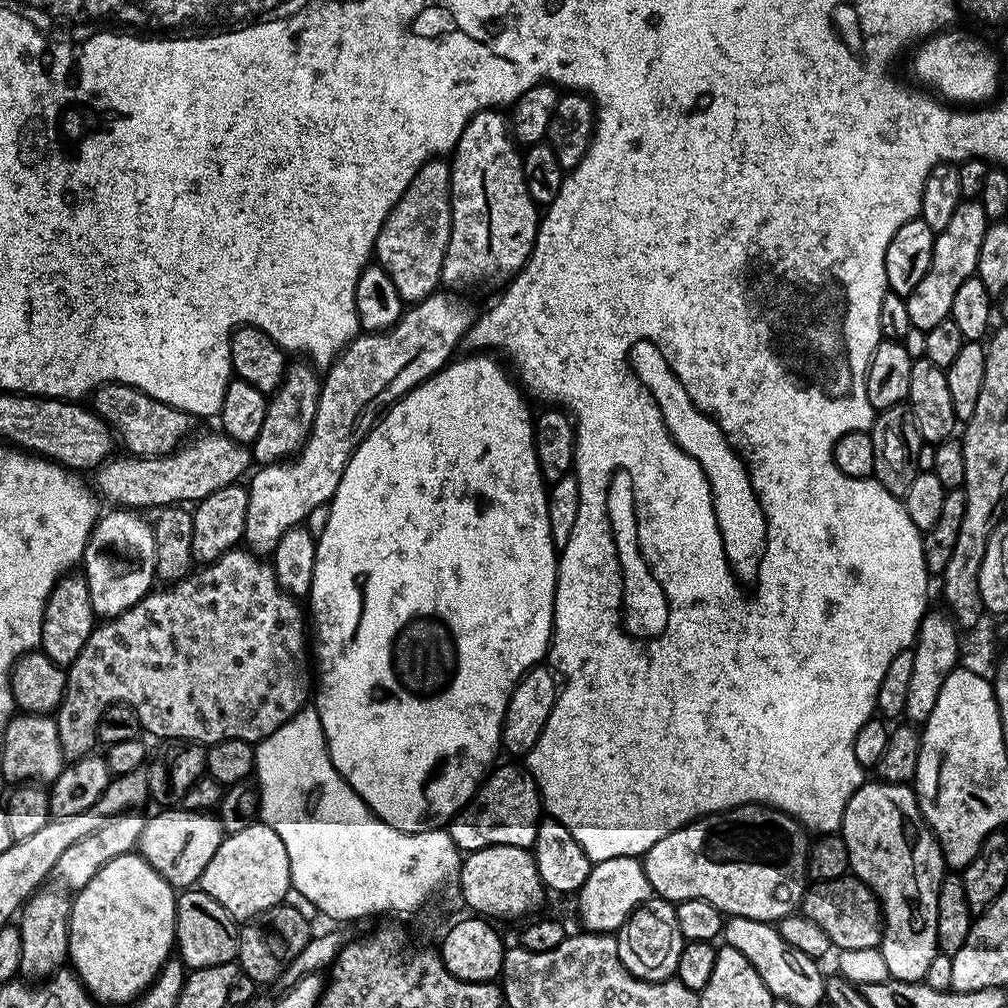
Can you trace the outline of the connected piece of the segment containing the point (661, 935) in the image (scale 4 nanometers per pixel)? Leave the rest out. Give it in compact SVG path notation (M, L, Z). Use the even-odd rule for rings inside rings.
M659 898L645 900L629 914L619 932L615 933L615 937L618 958L630 975L650 982L675 977L679 955L682 954L686 941L678 930L676 904L673 901Z

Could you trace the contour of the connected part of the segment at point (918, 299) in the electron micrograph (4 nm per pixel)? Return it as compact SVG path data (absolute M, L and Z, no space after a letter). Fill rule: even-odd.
M961 199L946 230L936 233L930 270L926 270L922 282L918 282L918 286L914 286L914 290L906 297L906 310L910 310L912 327L921 328L925 333L930 330L930 326L938 326L938 322L951 317L958 286L976 275L978 249L982 247L982 238L986 238L989 223L986 210L982 210L979 200Z

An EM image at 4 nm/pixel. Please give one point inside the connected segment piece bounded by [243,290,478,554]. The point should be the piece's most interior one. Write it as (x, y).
(376, 369)

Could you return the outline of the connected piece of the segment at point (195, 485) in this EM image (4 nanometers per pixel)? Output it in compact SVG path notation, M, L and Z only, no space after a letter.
M223 431L204 432L193 435L191 439L180 445L176 451L166 454L165 456L133 456L131 454L117 455L115 458L109 458L95 469L96 484L94 488L101 497L113 500L113 505L125 506L130 510L159 510L169 504L183 505L184 500L199 502L206 499L214 490L222 490L222 486L230 486L241 479L240 475L244 471L247 473L253 467L254 461L249 445L239 444L229 436L224 435Z

